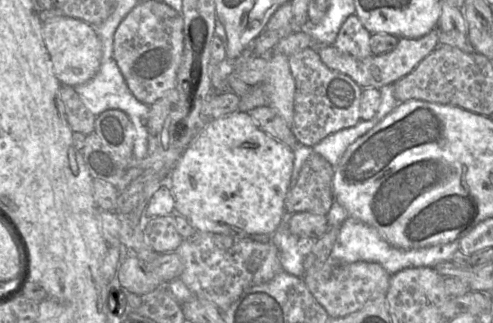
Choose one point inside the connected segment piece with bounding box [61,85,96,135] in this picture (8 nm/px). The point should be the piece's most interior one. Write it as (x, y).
(80, 119)

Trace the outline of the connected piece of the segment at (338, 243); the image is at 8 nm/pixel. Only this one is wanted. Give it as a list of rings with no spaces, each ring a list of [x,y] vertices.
[[[347,218],[340,226],[339,234],[330,253],[330,260],[334,260],[337,263],[376,262],[392,275],[405,268],[435,267],[438,263],[451,261],[454,252],[459,249],[458,243],[458,240],[456,240],[428,247],[401,249],[385,241],[375,228],[358,219]]]

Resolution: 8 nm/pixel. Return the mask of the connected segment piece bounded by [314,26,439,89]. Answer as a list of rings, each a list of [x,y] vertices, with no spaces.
[[[438,26],[428,34],[417,38],[399,38],[397,46],[388,53],[371,55],[364,59],[358,59],[340,52],[334,45],[314,44],[322,62],[331,70],[341,72],[351,77],[363,89],[381,89],[385,85],[394,84],[397,80],[409,74],[431,52],[439,46]]]

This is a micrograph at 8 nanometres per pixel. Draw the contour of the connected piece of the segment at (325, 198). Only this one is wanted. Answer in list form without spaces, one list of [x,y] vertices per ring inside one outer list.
[[[314,153],[303,163],[296,183],[286,194],[286,214],[310,212],[326,215],[334,202],[332,179],[334,167]]]

